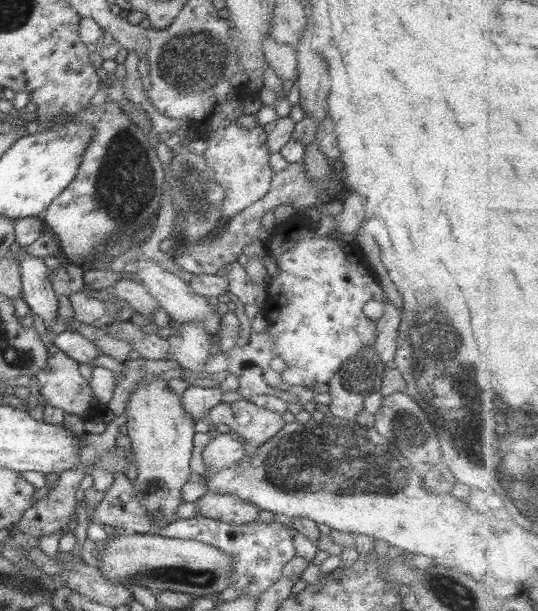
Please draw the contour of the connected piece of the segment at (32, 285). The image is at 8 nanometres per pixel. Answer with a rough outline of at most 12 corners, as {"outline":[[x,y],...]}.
{"outline":[[17,256],[20,294],[47,332],[59,302],[41,257]]}

